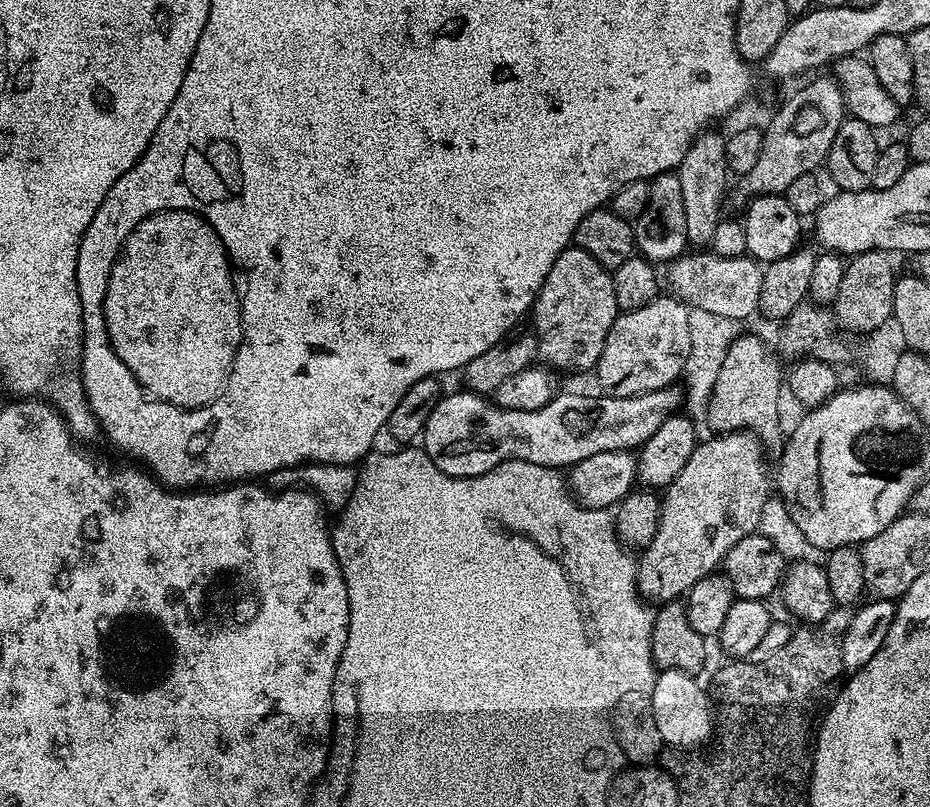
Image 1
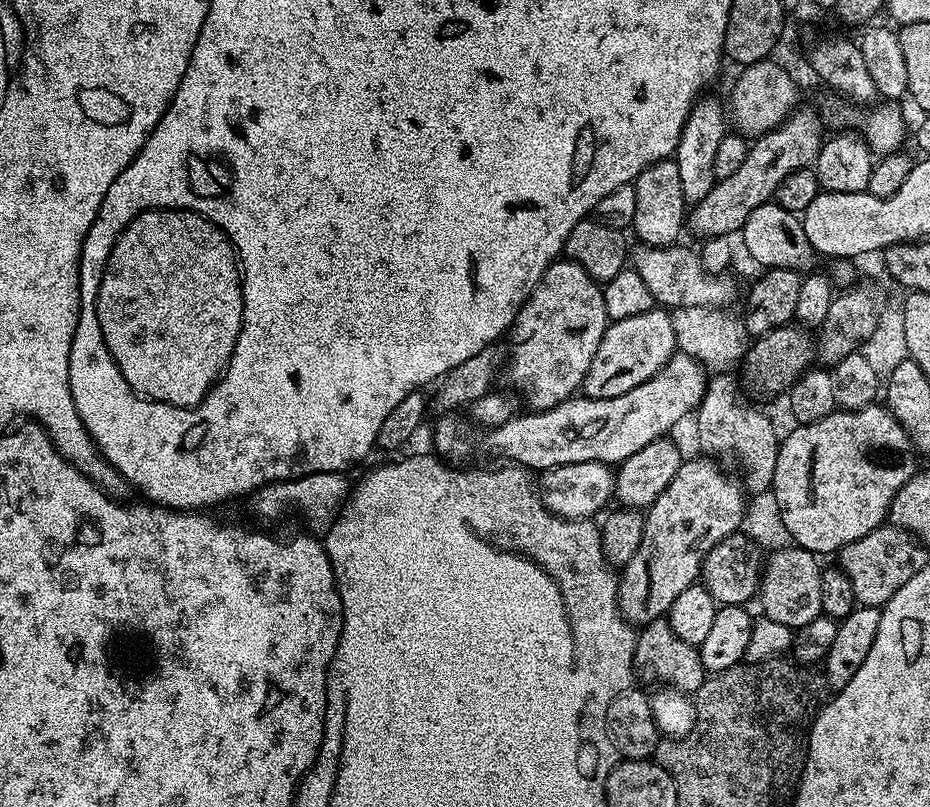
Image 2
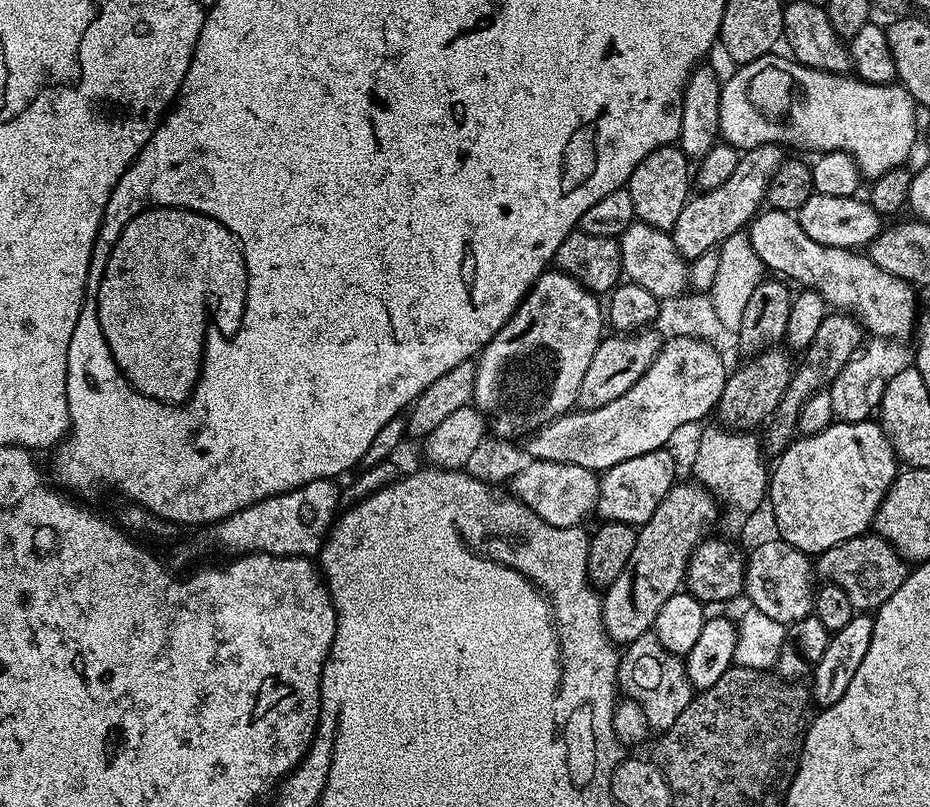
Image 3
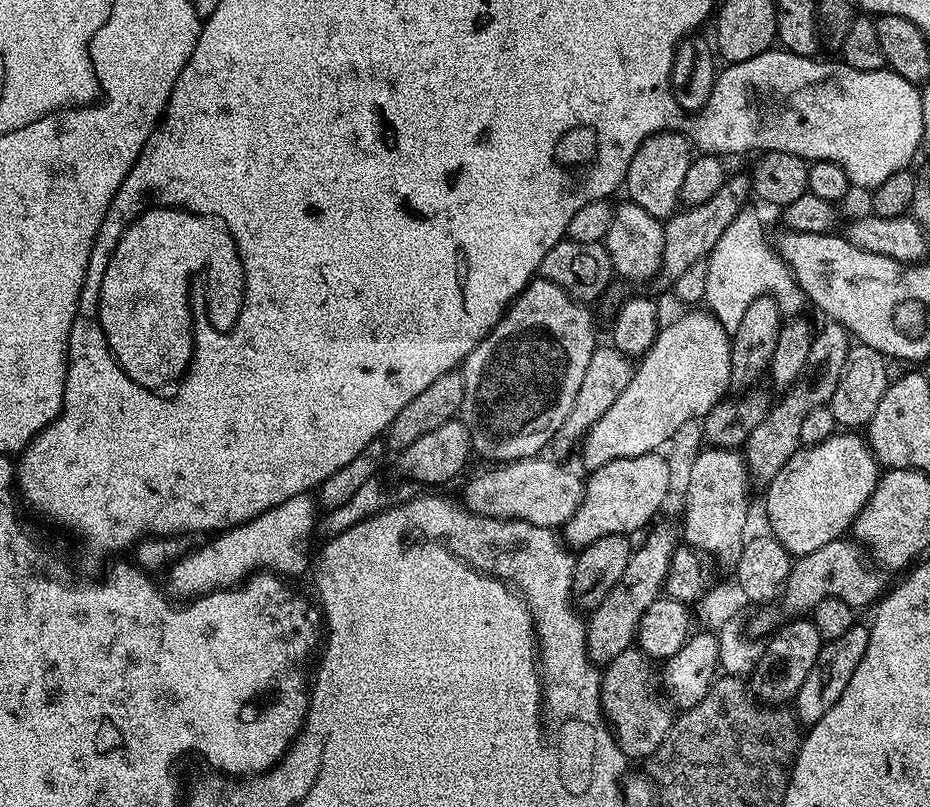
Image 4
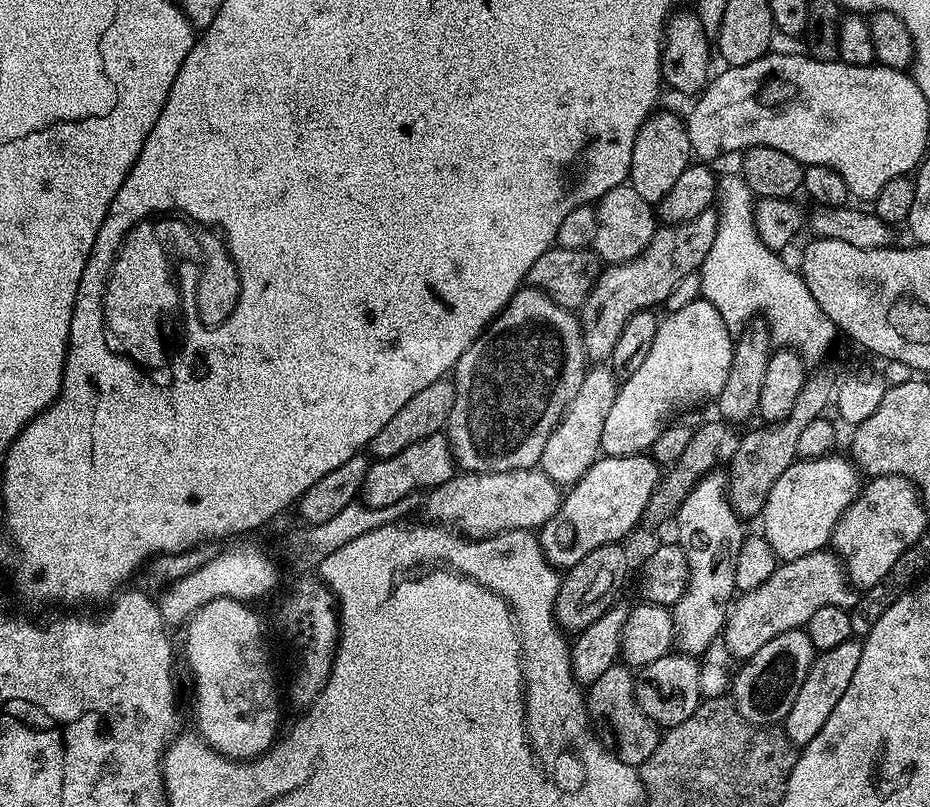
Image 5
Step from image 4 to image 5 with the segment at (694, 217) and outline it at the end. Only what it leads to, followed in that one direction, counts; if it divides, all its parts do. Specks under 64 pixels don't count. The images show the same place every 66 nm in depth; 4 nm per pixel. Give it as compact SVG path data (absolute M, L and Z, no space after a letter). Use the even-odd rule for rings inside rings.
M712 210L698 214L698 218L685 224L657 227L656 237L645 252L638 254L638 258L621 264L609 264L601 271L586 302L578 309L584 351L589 361L607 361L623 327L634 314L659 309L682 278L699 273L706 254L710 254L717 230L718 218Z

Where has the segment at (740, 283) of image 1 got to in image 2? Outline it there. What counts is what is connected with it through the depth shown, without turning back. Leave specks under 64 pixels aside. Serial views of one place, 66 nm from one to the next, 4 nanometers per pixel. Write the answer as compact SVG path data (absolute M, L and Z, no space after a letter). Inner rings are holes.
M673 246L670 248L637 247L634 252L634 269L642 276L655 303L668 310L690 306L723 309L736 296L736 284L728 274L716 275L703 268L695 251Z

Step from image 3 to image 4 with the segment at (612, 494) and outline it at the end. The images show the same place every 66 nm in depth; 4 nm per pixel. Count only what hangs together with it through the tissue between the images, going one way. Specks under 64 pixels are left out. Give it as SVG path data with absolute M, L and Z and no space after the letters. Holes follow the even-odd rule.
M655 451L638 454L634 458L618 458L614 462L606 462L606 466L595 469L589 475L592 477L587 477L582 502L562 529L562 539L569 549L579 550L590 546L590 542L598 542L598 538L606 538L606 534L633 534L643 524L651 525L657 519L656 511L663 506L664 499L672 488L672 468L668 465L667 458L660 455L664 454Z

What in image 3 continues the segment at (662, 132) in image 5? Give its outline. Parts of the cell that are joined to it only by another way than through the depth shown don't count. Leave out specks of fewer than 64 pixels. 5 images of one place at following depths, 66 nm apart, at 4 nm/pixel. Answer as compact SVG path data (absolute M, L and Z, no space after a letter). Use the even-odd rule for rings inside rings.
M656 146L651 150L653 152L648 152L645 156L643 153L637 159L634 174L630 174L626 187L630 194L630 202L634 202L636 220L651 228L671 233L672 227L678 222L678 214L682 214L682 206L686 206L686 202L690 198L690 191L688 192L688 184L690 188L690 158L678 146Z

